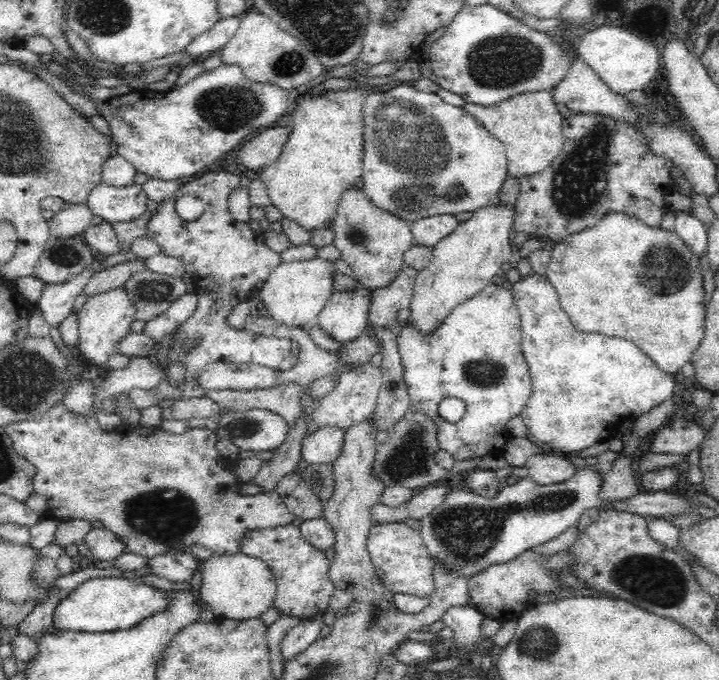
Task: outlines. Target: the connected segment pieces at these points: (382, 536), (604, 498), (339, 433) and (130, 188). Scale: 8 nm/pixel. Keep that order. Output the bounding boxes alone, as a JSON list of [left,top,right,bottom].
[[366,523,439,598],[599,453,640,503],[302,425,345,467],[86,182,146,223]]

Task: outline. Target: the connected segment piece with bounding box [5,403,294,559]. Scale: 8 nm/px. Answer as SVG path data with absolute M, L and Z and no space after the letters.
M63 403L54 405L49 413L44 413L41 417L18 421L5 427L5 432L12 439L15 452L29 461L35 467L36 475L32 480L33 493L44 496L50 508L49 517L58 521L72 521L73 519L91 521L100 521L104 529L110 530L115 536L121 538L124 543L122 553L132 553L147 559L160 556L163 553L184 553L184 555L194 556L191 550L193 545L204 546L208 550L212 550L214 554L235 555L240 552L241 540L250 531L270 529L288 525L293 522L294 515L290 513L290 509L286 507L282 497L278 493L268 492L266 494L259 493L256 496L242 496L238 494L238 482L233 476L233 464L228 464L226 460L220 458L220 454L214 450L214 444L218 440L218 436L214 434L214 430L206 430L206 426L198 428L190 426L190 430L184 436L174 436L174 434L166 434L164 430L156 430L156 427L143 427L141 424L134 427L126 427L121 424L116 430L103 432L98 425L96 416L78 415L72 412L66 412Z

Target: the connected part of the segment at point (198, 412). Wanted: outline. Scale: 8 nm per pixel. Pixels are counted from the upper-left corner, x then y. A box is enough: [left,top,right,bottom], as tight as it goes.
[160,397,220,421]

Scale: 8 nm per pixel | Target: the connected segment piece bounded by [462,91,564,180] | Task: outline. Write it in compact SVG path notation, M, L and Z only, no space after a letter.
M551 91L519 93L490 107L466 103L462 108L482 123L494 139L501 141L506 155L506 172L510 178L520 180L542 172L563 148L561 130L564 120Z

